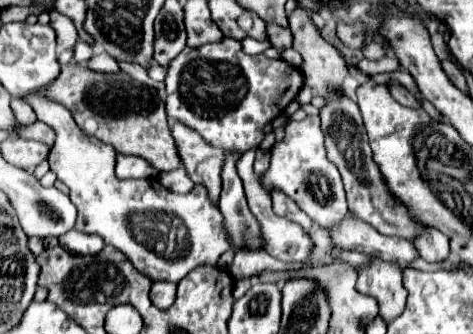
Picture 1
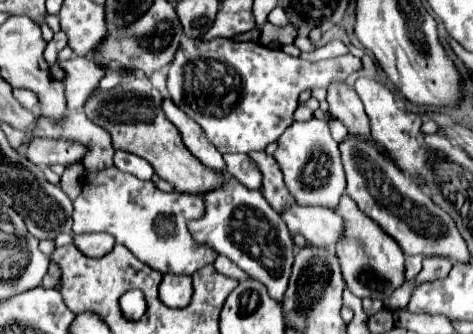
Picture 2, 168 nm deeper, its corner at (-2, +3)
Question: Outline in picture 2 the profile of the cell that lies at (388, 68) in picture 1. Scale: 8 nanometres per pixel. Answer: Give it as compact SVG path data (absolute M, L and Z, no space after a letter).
M186 38L168 68L168 92L172 102L202 126L208 140L222 154L248 154L252 150L264 150L284 134L294 122L294 110L298 108L298 94L302 90L328 88L332 82L344 82L346 76L360 68L360 58L352 54L306 62L278 48L262 46L260 42L234 42L232 38L200 42Z

